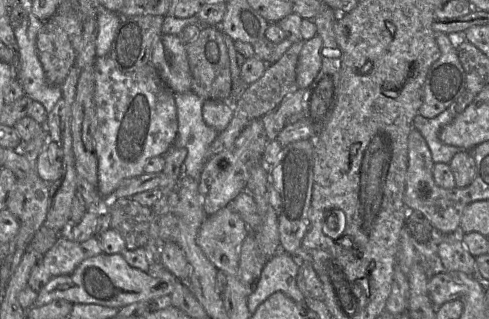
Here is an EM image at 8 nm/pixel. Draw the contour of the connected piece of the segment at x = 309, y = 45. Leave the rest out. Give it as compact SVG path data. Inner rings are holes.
M319 35L303 42L296 65L296 83L298 89L308 88L322 65L322 39Z

